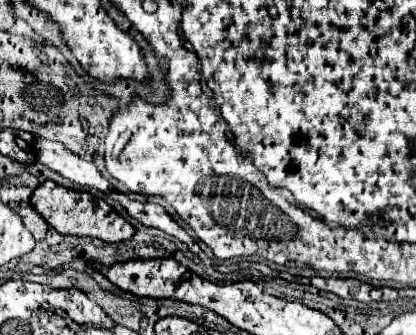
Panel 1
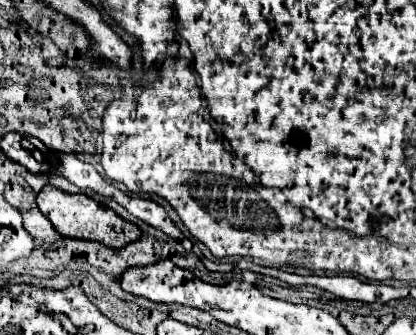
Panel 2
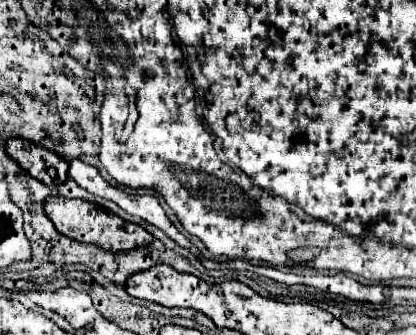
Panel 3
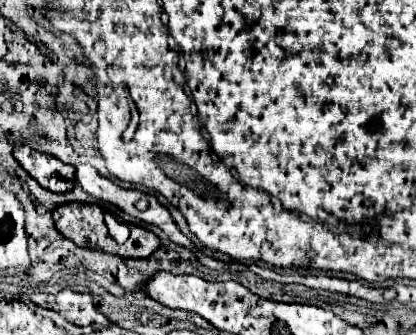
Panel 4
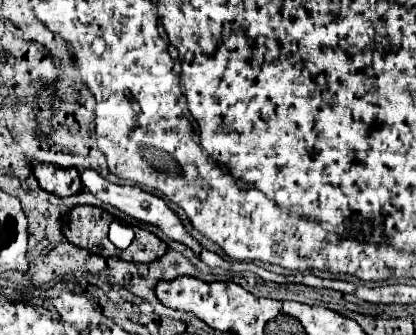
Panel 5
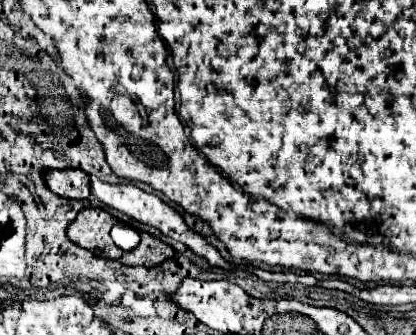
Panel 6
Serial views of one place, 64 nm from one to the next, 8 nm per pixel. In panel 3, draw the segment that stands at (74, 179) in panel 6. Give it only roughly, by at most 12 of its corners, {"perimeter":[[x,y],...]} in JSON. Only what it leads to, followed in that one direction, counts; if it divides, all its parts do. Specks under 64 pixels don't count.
{"perimeter":[[24,138],[4,148],[42,184],[66,182],[60,154]]}

